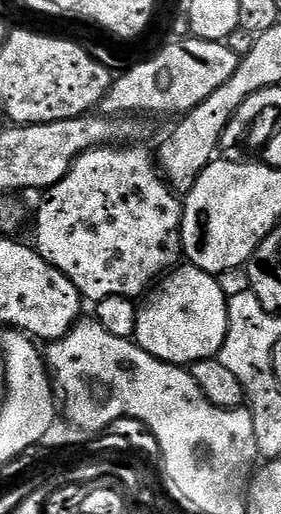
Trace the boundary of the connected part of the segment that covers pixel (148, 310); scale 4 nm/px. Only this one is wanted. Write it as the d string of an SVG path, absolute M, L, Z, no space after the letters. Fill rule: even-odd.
M189 263L183 264L165 274L145 294L144 300L138 305L138 318L133 340L144 351L148 351L148 355L161 361L167 361L169 365L189 367L195 361L208 361L217 358L228 331L227 300L224 291L220 291L220 283L215 274L206 273L203 269L197 269L196 266Z

